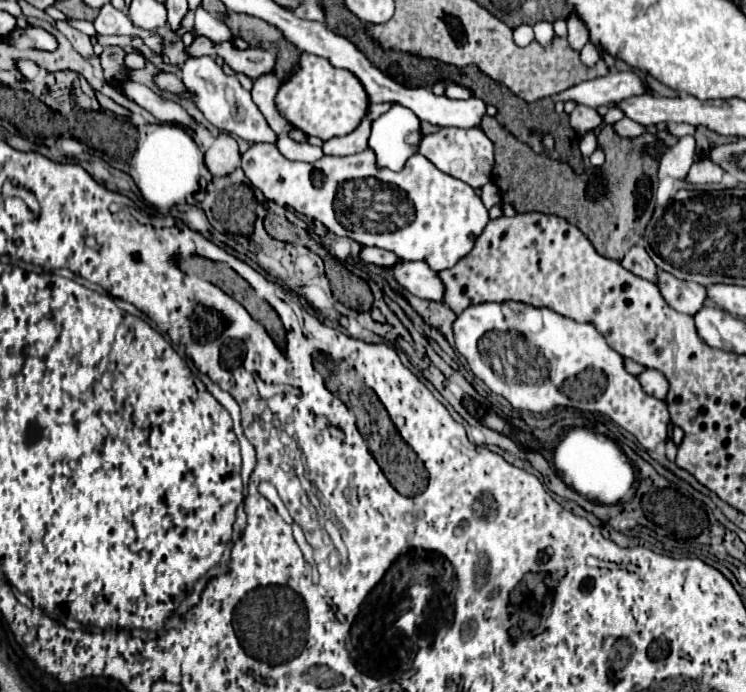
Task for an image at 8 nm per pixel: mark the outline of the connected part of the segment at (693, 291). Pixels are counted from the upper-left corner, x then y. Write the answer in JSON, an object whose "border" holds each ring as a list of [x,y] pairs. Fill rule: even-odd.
{"border":[[[657,270],[657,288],[671,308],[689,316],[693,316],[707,300],[701,284],[679,280],[665,270]]]}

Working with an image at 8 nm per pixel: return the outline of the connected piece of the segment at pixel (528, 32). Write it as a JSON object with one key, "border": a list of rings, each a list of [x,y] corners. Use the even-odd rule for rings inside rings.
{"border":[[[523,24],[523,26],[515,28],[513,38],[515,38],[517,46],[527,46],[527,44],[531,44],[531,42],[533,42],[533,28],[531,28],[531,26],[527,26],[527,24]]]}

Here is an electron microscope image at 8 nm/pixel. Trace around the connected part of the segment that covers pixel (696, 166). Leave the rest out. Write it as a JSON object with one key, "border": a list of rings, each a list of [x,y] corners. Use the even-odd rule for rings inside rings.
{"border":[[[695,160],[689,174],[685,176],[685,182],[696,186],[721,182],[723,170],[721,166],[709,162],[709,160]]]}

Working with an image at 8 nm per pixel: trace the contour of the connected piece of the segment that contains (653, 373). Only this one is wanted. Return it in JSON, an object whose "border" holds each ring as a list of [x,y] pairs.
{"border":[[[645,370],[641,374],[637,374],[637,380],[641,384],[641,388],[649,394],[649,396],[655,396],[655,398],[665,398],[667,394],[667,382],[665,382],[665,376],[659,372],[659,370]]]}

